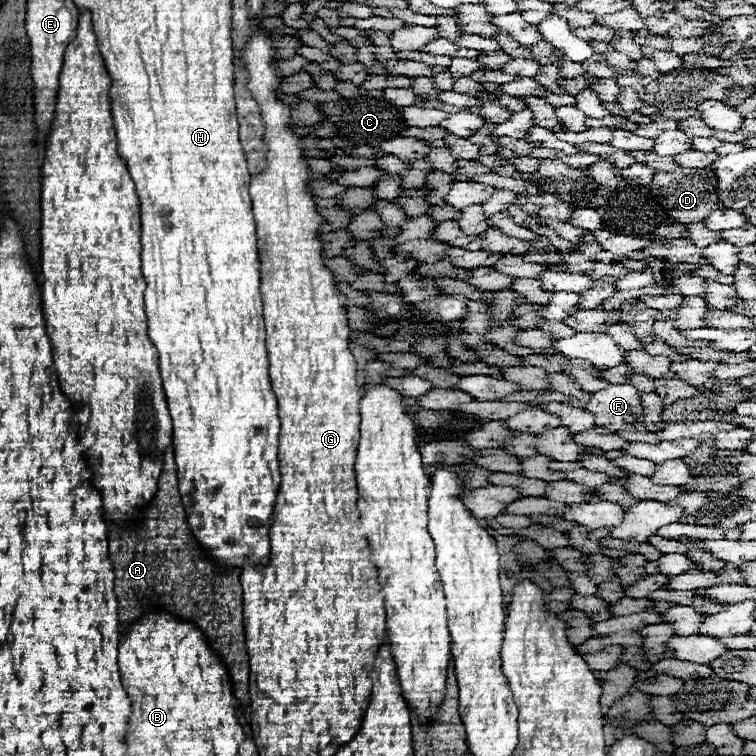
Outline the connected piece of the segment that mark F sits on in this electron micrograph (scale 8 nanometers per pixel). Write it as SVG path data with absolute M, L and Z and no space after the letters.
M608 385L594 393L586 405L596 415L596 425L604 425L610 431L622 431L632 425L640 425L644 419L642 393L630 385Z

